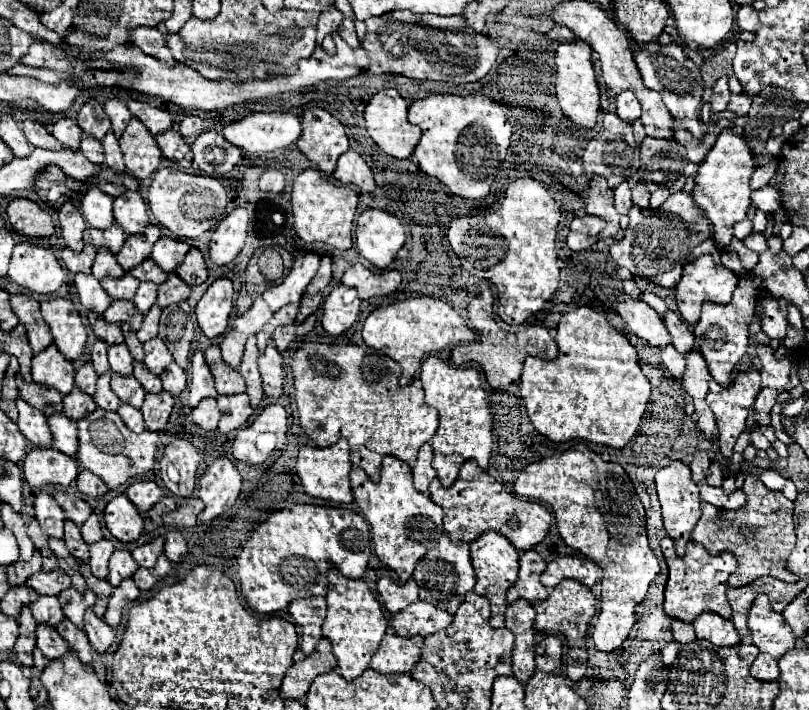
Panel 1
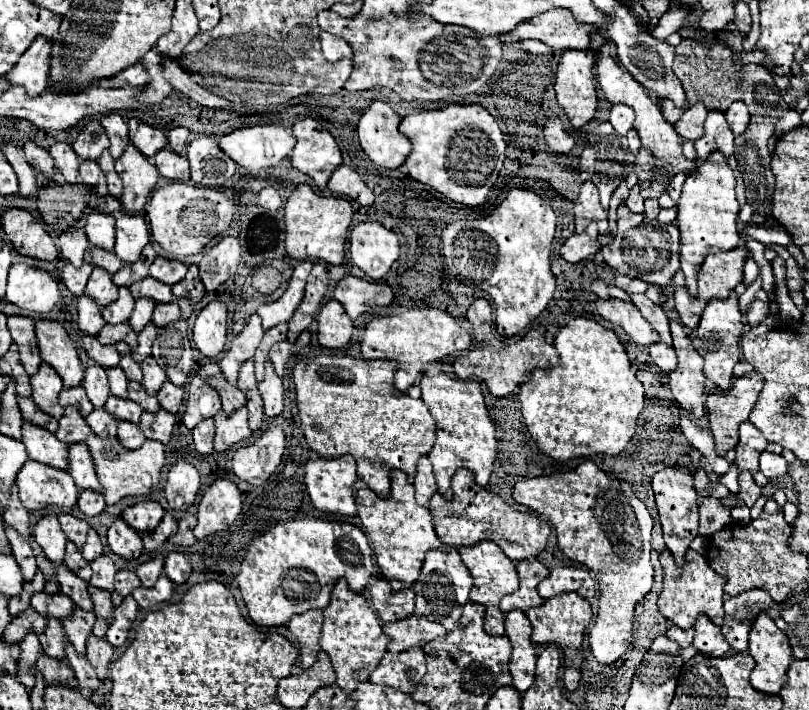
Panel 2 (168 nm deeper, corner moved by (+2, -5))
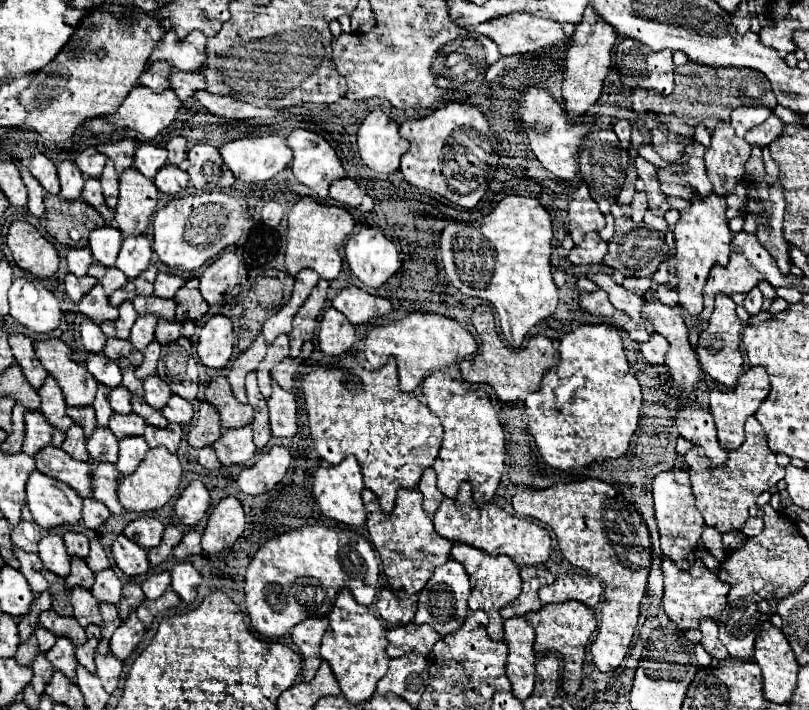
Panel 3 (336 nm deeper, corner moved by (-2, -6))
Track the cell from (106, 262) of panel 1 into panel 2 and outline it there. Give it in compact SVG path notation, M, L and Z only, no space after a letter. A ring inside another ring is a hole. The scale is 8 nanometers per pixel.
M94 267L84 293L96 299L100 307L104 307L118 297L118 287L112 283L112 275L108 271L102 271L102 267Z

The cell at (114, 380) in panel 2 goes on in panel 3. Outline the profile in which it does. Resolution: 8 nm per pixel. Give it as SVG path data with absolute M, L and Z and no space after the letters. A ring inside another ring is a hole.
M114 388L110 392L110 404L112 410L118 414L130 414L132 412L132 404L130 404L130 392L126 392L126 388Z

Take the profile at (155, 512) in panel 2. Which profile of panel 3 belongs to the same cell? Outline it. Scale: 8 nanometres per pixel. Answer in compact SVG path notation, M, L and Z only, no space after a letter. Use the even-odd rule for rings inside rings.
M146 516L146 518L130 522L124 530L124 536L148 550L148 548L154 548L160 544L162 532L164 532L164 524L152 516Z

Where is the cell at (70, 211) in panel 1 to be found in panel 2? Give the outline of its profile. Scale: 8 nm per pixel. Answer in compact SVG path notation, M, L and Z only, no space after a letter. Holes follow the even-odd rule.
M68 227L64 233L58 237L60 241L60 253L66 261L70 261L74 267L80 267L84 263L84 251L90 247L90 241L86 239L82 229Z

